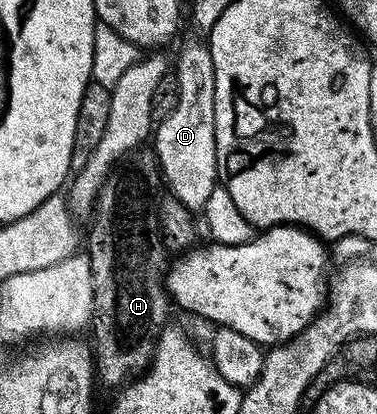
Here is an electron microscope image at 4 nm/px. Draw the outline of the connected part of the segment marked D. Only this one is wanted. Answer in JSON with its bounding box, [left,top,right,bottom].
[152,42,220,211]

